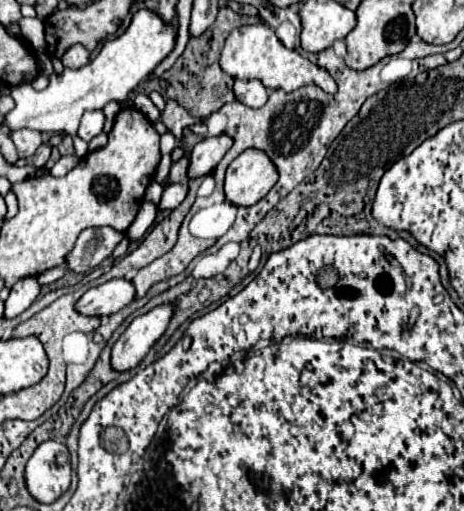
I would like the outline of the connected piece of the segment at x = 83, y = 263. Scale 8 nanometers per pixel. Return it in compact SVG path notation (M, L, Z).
M92 227L84 229L74 245L74 249L68 253L68 269L76 273L86 273L94 267L98 267L104 259L108 259L114 251L114 247L124 239L120 231L114 231L112 227Z

